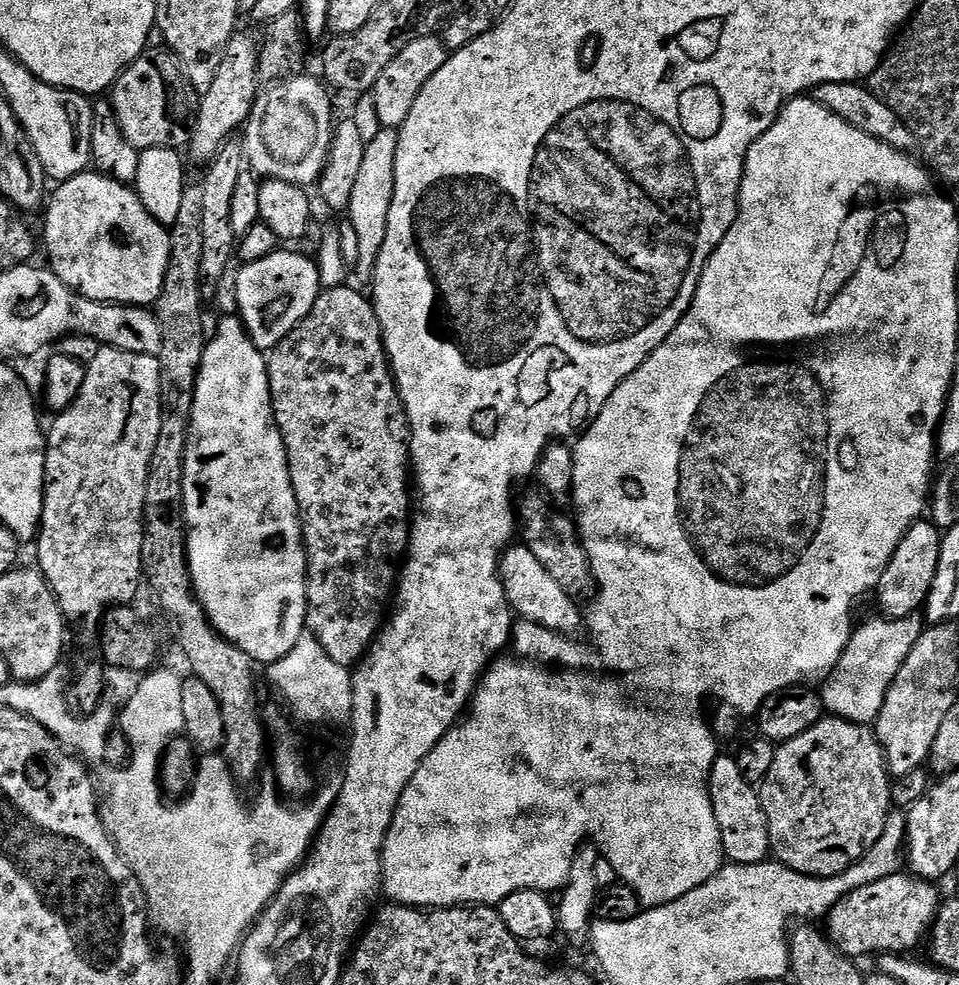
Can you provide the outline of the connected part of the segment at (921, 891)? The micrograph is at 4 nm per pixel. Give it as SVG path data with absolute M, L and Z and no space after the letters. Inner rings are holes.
M904 870L896 871L890 877L882 878L872 885L862 886L854 890L848 896L841 898L836 905L831 908L826 916L828 928L827 935L833 944L844 953L845 956L861 958L867 952L880 952L879 954L900 954L904 948L912 948L920 939L927 937L932 930L932 924L936 920L936 914L940 910L942 895L928 880L923 880L920 876L907 876Z

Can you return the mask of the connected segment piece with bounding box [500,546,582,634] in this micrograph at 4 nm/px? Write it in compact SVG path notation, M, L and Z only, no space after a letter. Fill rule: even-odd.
M509 546L505 548L500 558L500 569L506 575L506 586L510 591L511 601L517 613L523 617L553 628L555 632L565 634L575 633L574 630L582 626L582 608L567 590L534 558L534 554L527 546Z

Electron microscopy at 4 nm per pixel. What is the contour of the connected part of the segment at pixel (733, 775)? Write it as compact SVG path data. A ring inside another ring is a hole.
M717 755L714 766L710 770L708 789L714 802L714 818L718 818L718 826L724 843L724 855L728 858L764 858L769 855L772 843L768 819L760 801L757 785L748 780L738 768L735 755Z

